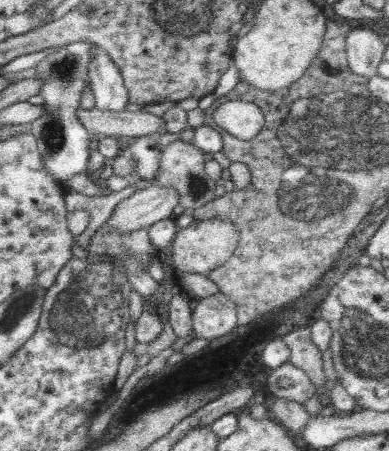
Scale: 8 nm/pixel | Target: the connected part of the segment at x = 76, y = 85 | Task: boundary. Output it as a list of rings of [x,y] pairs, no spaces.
[[[88,40],[71,42],[58,47],[58,50],[48,54],[35,66],[33,78],[42,82],[38,96],[44,98],[41,104],[44,106],[44,114],[28,124],[28,131],[36,137],[37,149],[42,155],[42,165],[46,165],[54,181],[62,183],[64,189],[68,191],[70,190],[68,179],[85,172],[92,151],[88,145],[90,139],[96,137],[94,132],[88,131],[82,125],[82,121],[76,115],[76,110],[81,108],[82,92],[90,82],[88,78],[88,68],[92,60],[90,48],[95,45]]]

